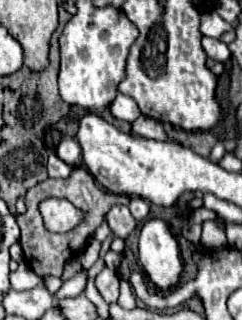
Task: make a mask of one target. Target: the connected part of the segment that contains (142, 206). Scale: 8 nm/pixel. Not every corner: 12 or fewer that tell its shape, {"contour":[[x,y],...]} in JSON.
{"contour":[[130,197],[130,213],[136,221],[148,215],[148,203],[140,197]]}

